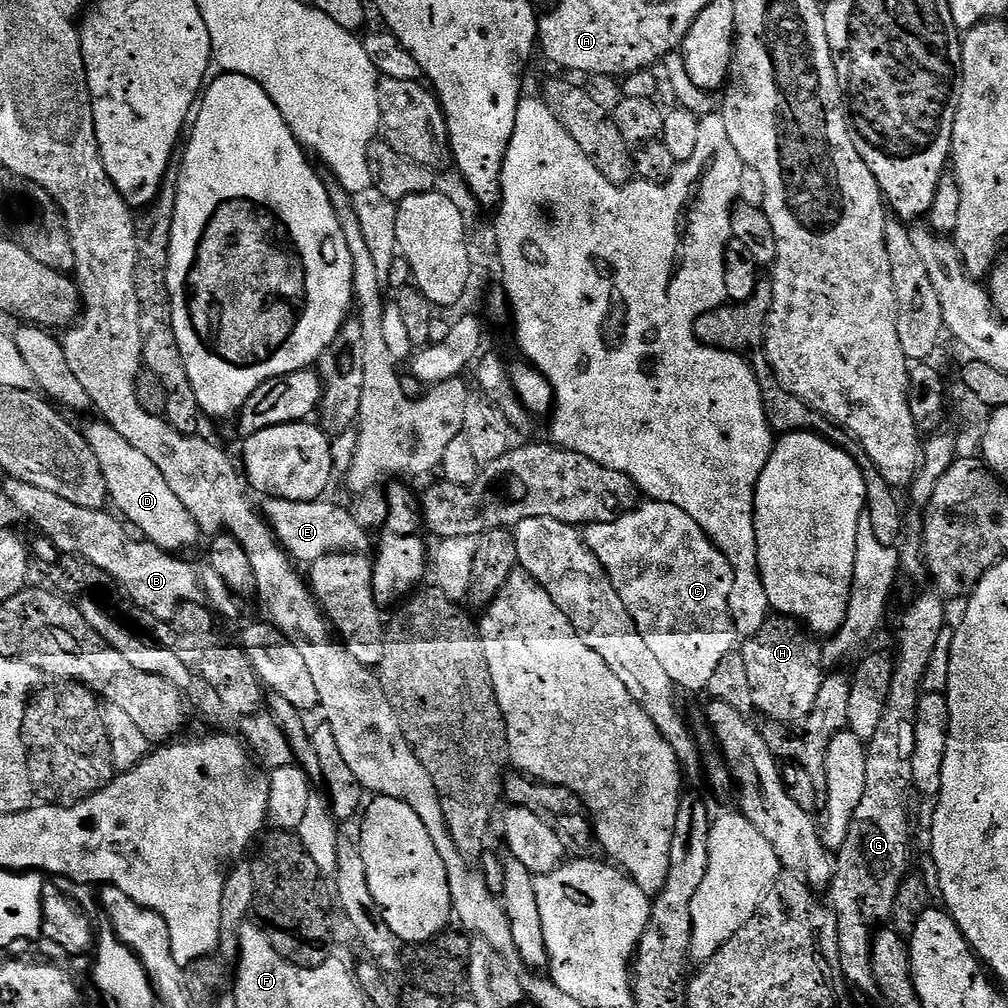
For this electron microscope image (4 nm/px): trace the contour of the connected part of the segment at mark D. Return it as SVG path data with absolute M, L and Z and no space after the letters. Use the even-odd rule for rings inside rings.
M96 418L93 424L83 425L82 431L90 450L94 450L94 458L98 458L98 466L102 466L102 478L106 478L111 503L116 503L115 511L124 520L134 522L149 544L157 544L165 552L180 554L183 548L190 547L198 537L196 523L182 502L178 502L174 490L166 486L162 470L158 470L142 450L134 450L134 446L130 446L130 442L103 419Z

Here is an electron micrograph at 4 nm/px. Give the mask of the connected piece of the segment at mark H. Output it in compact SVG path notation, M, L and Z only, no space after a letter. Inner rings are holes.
M776 614L767 620L756 636L747 637L739 651L742 658L746 658L750 694L754 694L754 706L759 715L768 716L764 718L777 724L789 726L799 725L801 720L808 717L810 710L814 710L818 690L822 690L822 682L826 675L826 669L824 669L826 656L822 651L821 641L814 638L813 633L805 630L797 621Z

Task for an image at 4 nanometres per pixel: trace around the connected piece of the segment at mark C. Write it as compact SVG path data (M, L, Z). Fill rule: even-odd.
M664 500L641 503L633 512L614 522L587 525L583 533L590 550L598 562L602 562L610 582L614 582L618 598L622 598L626 610L630 610L638 634L642 634L646 647L653 652L654 658L658 658L666 674L670 674L677 689L703 693L714 670L718 670L718 662L738 648L734 618L730 614L730 590L734 590L736 572L722 550L718 550L706 529L698 526L686 510Z

